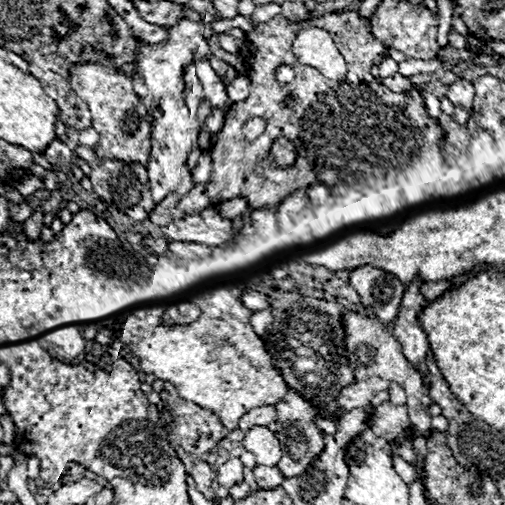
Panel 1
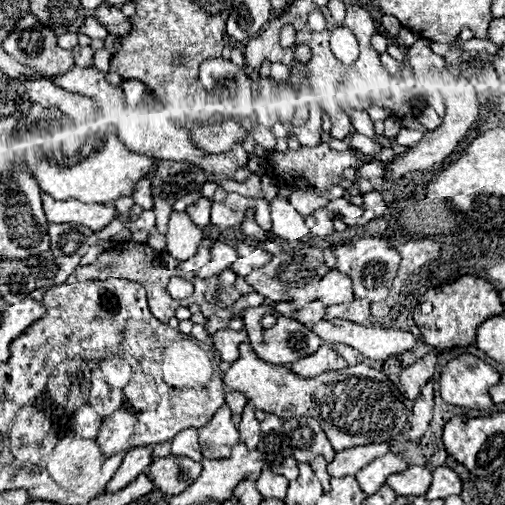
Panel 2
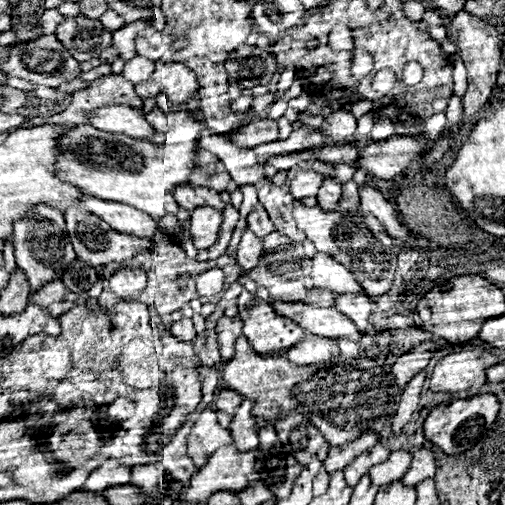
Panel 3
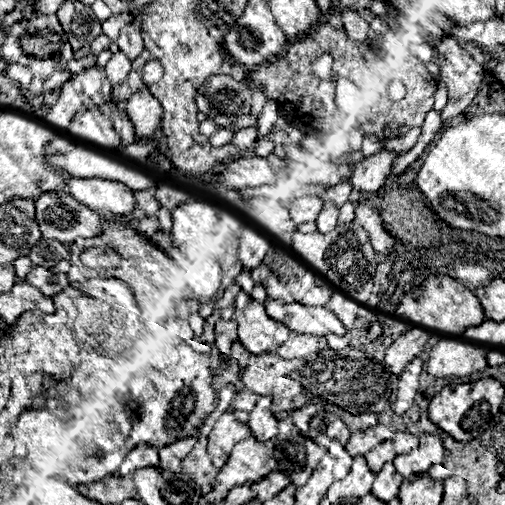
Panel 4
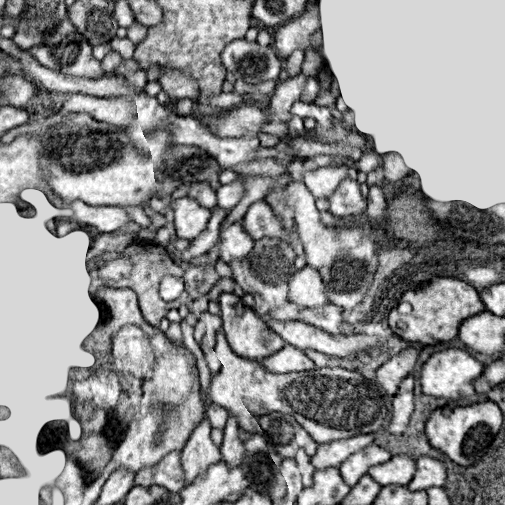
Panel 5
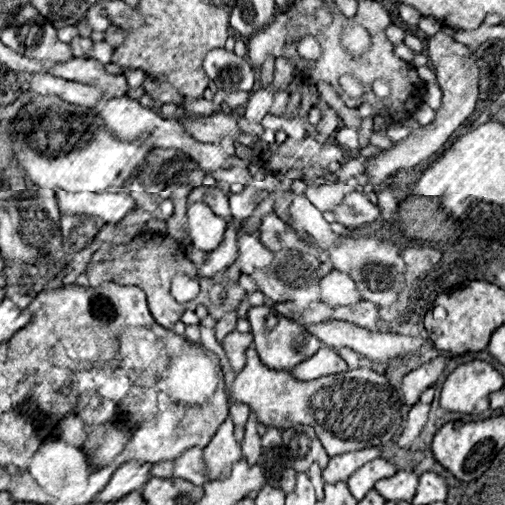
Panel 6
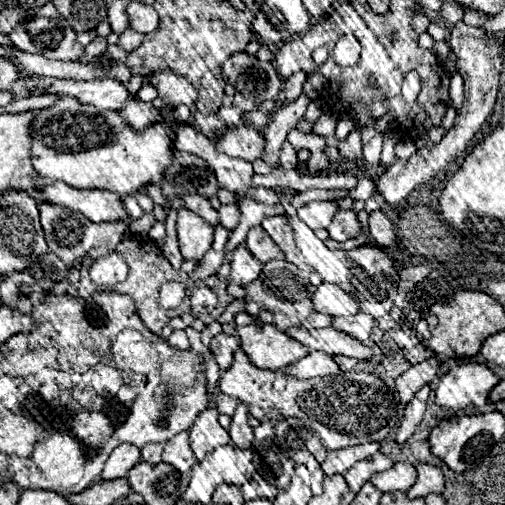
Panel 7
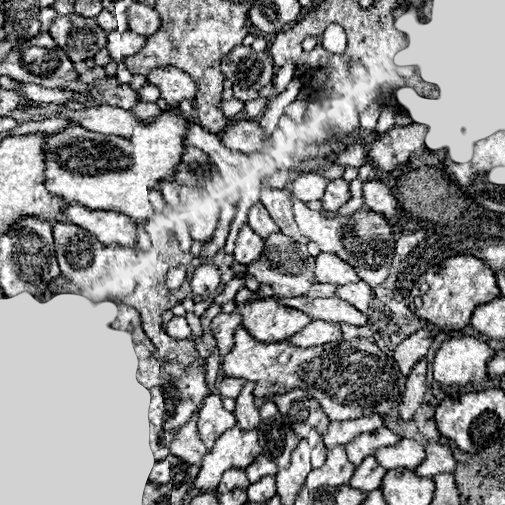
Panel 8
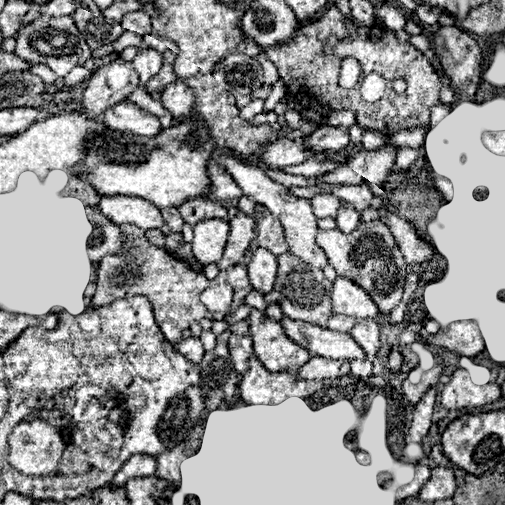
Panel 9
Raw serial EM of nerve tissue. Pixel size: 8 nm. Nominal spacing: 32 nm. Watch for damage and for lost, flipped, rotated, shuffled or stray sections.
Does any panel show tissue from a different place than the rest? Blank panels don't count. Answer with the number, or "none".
1

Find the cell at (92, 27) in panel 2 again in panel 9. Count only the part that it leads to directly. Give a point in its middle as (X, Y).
(118, 12)

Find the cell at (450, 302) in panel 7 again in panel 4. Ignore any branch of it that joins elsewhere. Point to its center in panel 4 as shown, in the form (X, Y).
(439, 312)

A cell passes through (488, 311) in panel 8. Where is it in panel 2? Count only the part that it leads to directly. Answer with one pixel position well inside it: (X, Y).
(502, 340)

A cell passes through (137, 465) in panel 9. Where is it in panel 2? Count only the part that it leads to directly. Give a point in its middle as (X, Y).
(136, 461)

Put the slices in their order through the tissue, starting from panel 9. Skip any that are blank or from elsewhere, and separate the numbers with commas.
9, 4, 3, 8, 7, 5, 6, 2

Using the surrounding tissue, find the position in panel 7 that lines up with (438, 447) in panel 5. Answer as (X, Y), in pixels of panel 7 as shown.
(437, 455)

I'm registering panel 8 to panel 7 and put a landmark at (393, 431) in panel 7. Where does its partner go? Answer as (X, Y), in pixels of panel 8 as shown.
(396, 406)

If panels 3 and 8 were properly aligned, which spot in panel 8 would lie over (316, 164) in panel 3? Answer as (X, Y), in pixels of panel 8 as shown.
(320, 168)

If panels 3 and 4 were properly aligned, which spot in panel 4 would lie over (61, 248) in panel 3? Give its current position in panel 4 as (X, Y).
(26, 230)

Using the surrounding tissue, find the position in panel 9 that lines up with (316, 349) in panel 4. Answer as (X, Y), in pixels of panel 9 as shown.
(337, 374)

